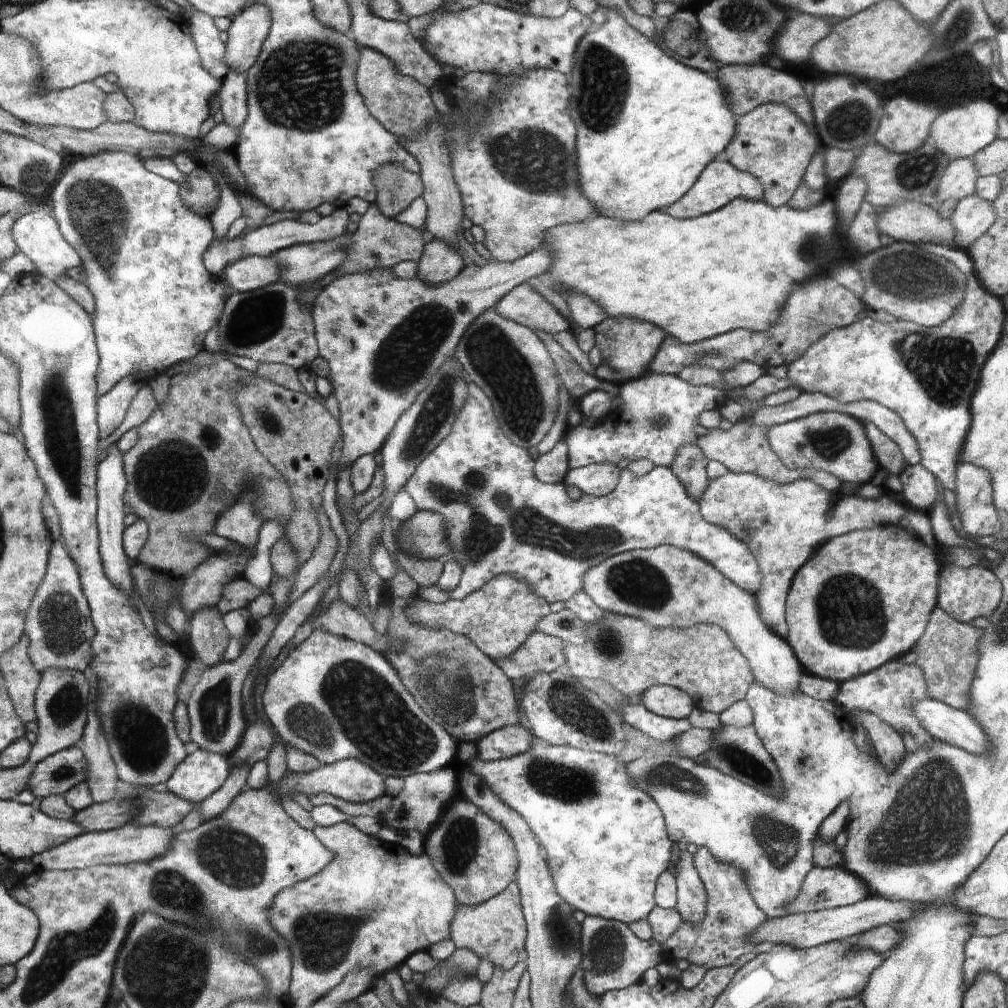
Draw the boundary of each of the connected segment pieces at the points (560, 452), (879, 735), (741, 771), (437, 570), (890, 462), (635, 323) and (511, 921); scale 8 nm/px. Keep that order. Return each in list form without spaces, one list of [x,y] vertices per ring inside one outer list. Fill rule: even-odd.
[[[562,438],[554,447],[536,458],[535,474],[544,483],[563,483],[568,468],[568,448]]]
[[[860,710],[855,712],[854,718],[857,728],[866,732],[874,744],[876,756],[887,765],[887,768],[896,770],[906,756],[901,735],[876,714]]]
[[[753,724],[742,728],[720,726],[713,731],[712,748],[708,748],[708,751],[702,754],[706,759],[705,765],[718,769],[726,776],[734,776],[735,779],[742,780],[744,784],[751,785],[753,788],[763,789],[764,793],[784,796],[784,784],[778,774],[778,768],[756,735]]]
[[[400,548],[396,549],[396,558],[398,558],[398,564],[419,587],[437,584],[440,576],[443,575],[445,564],[442,564],[440,560],[424,560],[424,558],[408,556],[408,552],[402,552]]]
[[[868,424],[867,436],[868,440],[872,442],[872,449],[875,450],[876,457],[879,458],[881,469],[899,475],[908,464],[898,445],[892,442],[888,436],[882,434],[874,424]]]
[[[612,316],[592,330],[596,339],[595,346],[602,356],[601,364],[614,370],[616,384],[639,379],[640,374],[644,372],[644,366],[648,366],[648,362],[659,353],[667,335],[662,328],[658,328],[652,322],[640,318],[612,318]]]
[[[512,884],[508,892],[500,892],[500,896],[494,896],[476,906],[459,904],[455,922],[451,926],[451,939],[456,948],[472,950],[479,960],[488,960],[488,964],[492,962],[494,968],[510,970],[518,962],[525,962],[527,928],[517,884]]]

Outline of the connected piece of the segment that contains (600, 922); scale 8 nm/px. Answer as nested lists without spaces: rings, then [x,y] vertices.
[[[586,916],[582,924],[583,962],[582,970],[584,986],[590,994],[601,996],[606,991],[620,990],[640,982],[648,968],[654,968],[664,962],[663,948],[655,939],[643,941],[628,928],[624,922],[606,920],[599,916]]]

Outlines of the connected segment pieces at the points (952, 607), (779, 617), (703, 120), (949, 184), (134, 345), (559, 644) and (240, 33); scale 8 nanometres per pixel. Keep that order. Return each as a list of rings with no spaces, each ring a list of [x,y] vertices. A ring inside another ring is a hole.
[[[952,563],[945,564],[939,580],[939,605],[954,620],[968,623],[982,616],[990,618],[998,610],[1002,598],[1002,581],[988,567],[976,565],[962,568]]]
[[[729,471],[720,478],[710,479],[708,487],[702,492],[698,501],[699,512],[704,520],[708,524],[726,528],[732,536],[742,540],[751,550],[752,556],[759,562],[759,568],[763,572],[763,587],[760,587],[759,591],[754,594],[759,603],[759,611],[762,613],[763,620],[767,621],[771,628],[784,638],[790,634],[786,608],[791,584],[799,573],[799,569],[828,541],[856,530],[870,530],[870,528],[876,528],[880,525],[907,523],[909,518],[916,514],[918,516],[918,534],[922,536],[922,540],[932,547],[936,547],[938,544],[932,534],[928,512],[908,506],[896,495],[887,492],[873,500],[864,500],[864,498],[854,494],[844,494],[837,497],[836,502],[833,501],[834,495],[814,484],[812,480],[796,480],[790,484],[778,484],[778,482],[763,478],[758,474]]]
[[[604,10],[606,21],[580,40],[572,75],[571,116],[576,124],[576,160],[580,190],[595,205],[598,216],[622,222],[644,220],[654,211],[687,195],[698,176],[736,135],[738,117],[731,110],[720,81],[696,70],[687,61],[670,56],[650,38],[634,30],[616,10]]]
[[[972,157],[951,161],[939,180],[938,204],[948,199],[956,199],[958,202],[965,196],[971,195],[975,192],[975,186],[980,177],[982,176],[979,176]]]
[[[111,150],[101,152],[99,155],[81,157],[67,168],[62,179],[52,191],[50,200],[54,202],[54,214],[50,215],[46,210],[40,210],[20,216],[15,225],[15,238],[20,250],[24,254],[28,254],[38,264],[39,272],[52,280],[64,280],[64,276],[75,275],[74,270],[81,266],[88,270],[87,286],[94,292],[96,304],[98,304],[95,325],[102,356],[99,370],[99,394],[101,398],[112,392],[120,380],[124,380],[126,376],[131,376],[132,372],[136,370],[147,369],[150,376],[158,377],[166,373],[169,368],[175,367],[178,363],[188,362],[205,350],[208,332],[214,326],[220,327],[224,311],[227,310],[228,288],[226,287],[229,284],[226,280],[221,281],[214,277],[207,268],[207,254],[217,240],[213,220],[194,212],[184,202],[180,183],[152,172],[140,154]]]
[[[533,632],[514,655],[507,659],[496,660],[495,663],[513,682],[541,671],[548,673],[556,669],[558,671],[566,662],[565,643],[560,638],[546,636],[542,632]]]
[[[253,3],[236,14],[227,42],[227,63],[232,69],[246,73],[256,62],[271,27],[271,10]]]

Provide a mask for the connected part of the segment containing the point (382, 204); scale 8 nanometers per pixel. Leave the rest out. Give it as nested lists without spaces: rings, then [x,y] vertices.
[[[397,165],[380,167],[375,174],[375,187],[378,189],[376,204],[387,217],[392,218],[424,193],[419,174]]]

